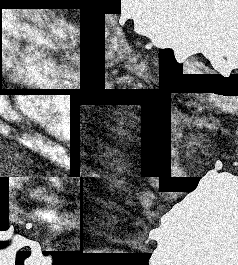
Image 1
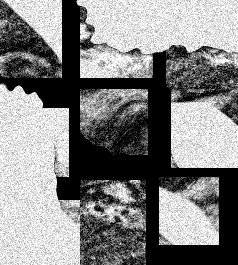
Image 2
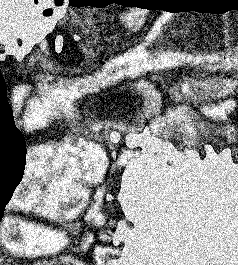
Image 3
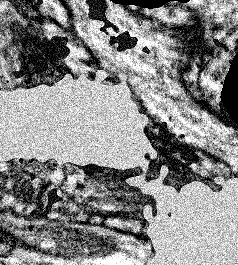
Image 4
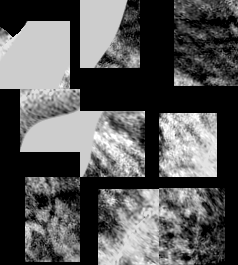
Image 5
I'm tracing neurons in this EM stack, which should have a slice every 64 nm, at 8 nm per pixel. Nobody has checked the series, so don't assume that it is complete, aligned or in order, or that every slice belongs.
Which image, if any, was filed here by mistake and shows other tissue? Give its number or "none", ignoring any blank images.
3

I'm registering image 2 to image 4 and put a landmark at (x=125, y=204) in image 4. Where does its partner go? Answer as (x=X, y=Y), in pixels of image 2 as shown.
(x=80, y=216)

